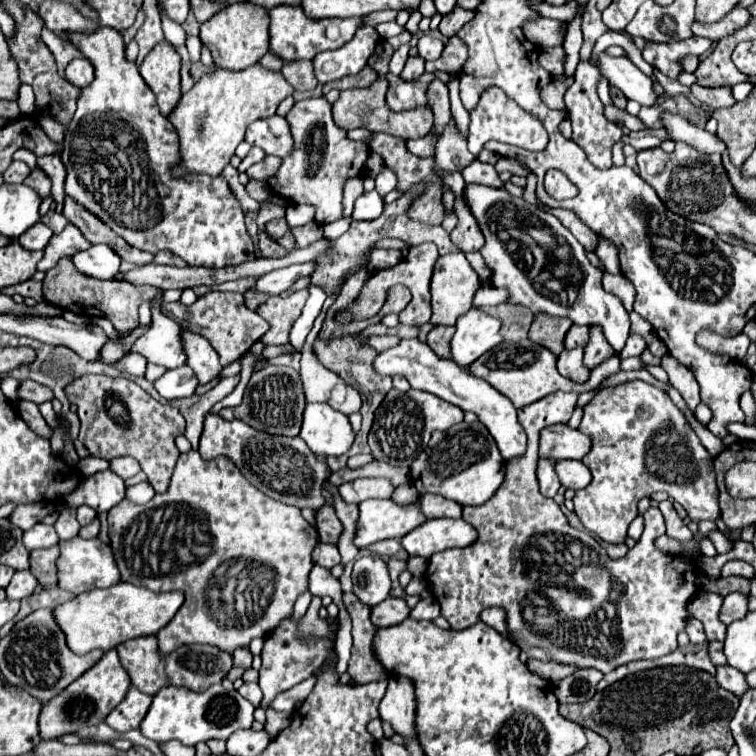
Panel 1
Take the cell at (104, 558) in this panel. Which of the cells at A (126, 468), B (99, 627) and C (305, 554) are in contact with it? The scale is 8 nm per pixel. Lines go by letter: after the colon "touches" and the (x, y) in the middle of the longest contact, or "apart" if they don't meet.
A: apart
B: touches (98, 588)
C: touches (115, 561)

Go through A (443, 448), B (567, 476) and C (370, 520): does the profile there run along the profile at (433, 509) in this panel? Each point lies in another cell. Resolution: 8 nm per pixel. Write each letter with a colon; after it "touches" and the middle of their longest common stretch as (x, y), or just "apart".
A: touches (442, 496)
B: apart
C: touches (421, 510)

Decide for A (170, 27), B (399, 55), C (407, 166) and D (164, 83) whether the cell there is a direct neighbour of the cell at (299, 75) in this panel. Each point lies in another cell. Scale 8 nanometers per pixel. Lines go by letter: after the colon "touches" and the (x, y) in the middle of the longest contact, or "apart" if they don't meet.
A: apart
B: apart
C: apart
D: apart

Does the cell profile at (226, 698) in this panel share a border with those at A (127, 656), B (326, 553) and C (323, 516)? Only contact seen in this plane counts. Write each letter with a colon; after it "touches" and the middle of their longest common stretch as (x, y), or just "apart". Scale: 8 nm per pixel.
A: touches (186, 687)
B: apart
C: apart

